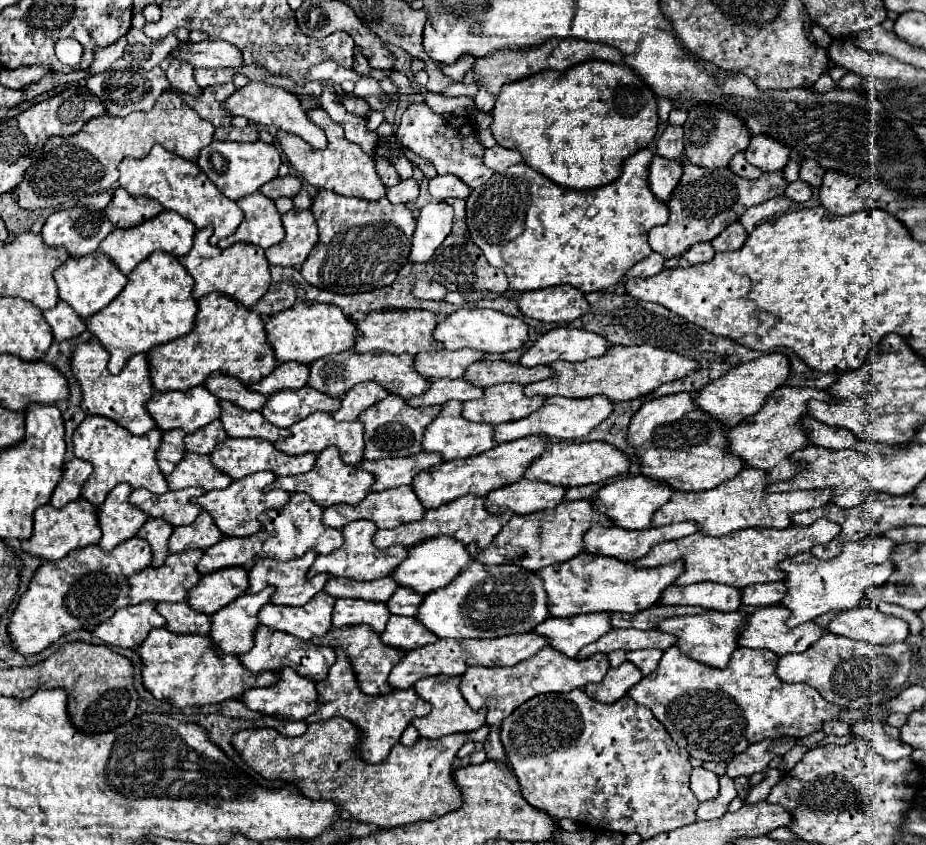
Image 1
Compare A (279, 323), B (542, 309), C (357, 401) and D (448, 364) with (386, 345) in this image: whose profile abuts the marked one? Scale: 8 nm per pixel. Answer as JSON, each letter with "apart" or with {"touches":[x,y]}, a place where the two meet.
{"A":{"touches":[356,336]},"B":"apart","C":"apart","D":{"touches":[425,350]}}

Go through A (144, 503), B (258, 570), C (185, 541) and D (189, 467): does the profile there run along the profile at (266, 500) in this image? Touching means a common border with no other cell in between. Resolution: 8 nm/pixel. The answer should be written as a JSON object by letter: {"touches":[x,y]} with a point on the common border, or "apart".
{"A":{"touches":[199,502]},"B":"apart","C":{"touches":[214,522]},"D":{"touches":[220,489]}}

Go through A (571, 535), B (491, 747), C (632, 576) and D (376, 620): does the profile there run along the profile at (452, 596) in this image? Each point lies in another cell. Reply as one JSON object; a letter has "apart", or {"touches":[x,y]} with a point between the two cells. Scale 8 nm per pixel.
{"A":{"touches":[505,563]},"B":"apart","C":{"touches":[544,591]},"D":"apart"}

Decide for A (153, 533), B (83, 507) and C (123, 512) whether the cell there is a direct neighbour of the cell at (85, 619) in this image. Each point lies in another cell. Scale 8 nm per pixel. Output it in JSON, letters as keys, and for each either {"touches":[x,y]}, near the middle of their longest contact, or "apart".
{"A":{"touches":[149,546]},"B":{"touches":[71,551]},"C":{"touches":[116,546]}}

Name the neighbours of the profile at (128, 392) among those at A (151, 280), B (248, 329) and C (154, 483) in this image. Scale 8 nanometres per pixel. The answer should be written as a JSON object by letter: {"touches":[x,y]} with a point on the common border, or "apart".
{"A":{"touches":[108,358]},"B":{"touches":[149,372]},"C":{"touches":[121,425]}}

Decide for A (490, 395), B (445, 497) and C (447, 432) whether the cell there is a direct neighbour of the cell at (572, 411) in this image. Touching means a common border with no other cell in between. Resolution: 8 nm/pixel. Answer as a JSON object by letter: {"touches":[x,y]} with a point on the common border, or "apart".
{"A":{"touches":[521,417]},"B":{"touches":[524,437]},"C":{"touches":[493,435]}}

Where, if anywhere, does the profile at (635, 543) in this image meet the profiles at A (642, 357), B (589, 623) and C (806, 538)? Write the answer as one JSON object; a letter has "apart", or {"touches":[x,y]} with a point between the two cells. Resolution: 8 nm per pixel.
{"A":"apart","B":"apart","C":{"touches":[664,541]}}

